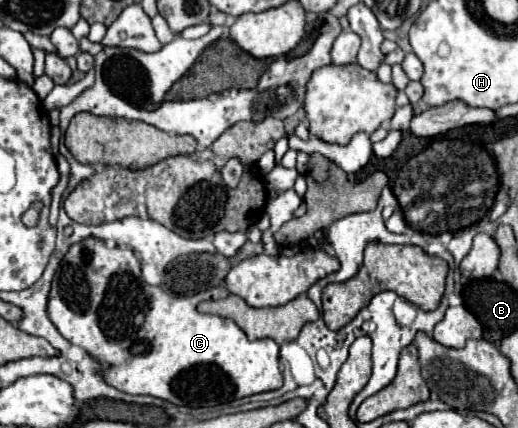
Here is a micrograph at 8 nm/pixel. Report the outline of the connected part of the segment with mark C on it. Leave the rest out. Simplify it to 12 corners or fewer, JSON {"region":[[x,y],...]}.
{"region":[[69,247],[47,315],[107,385],[187,407],[283,385],[279,345],[131,249]]}

